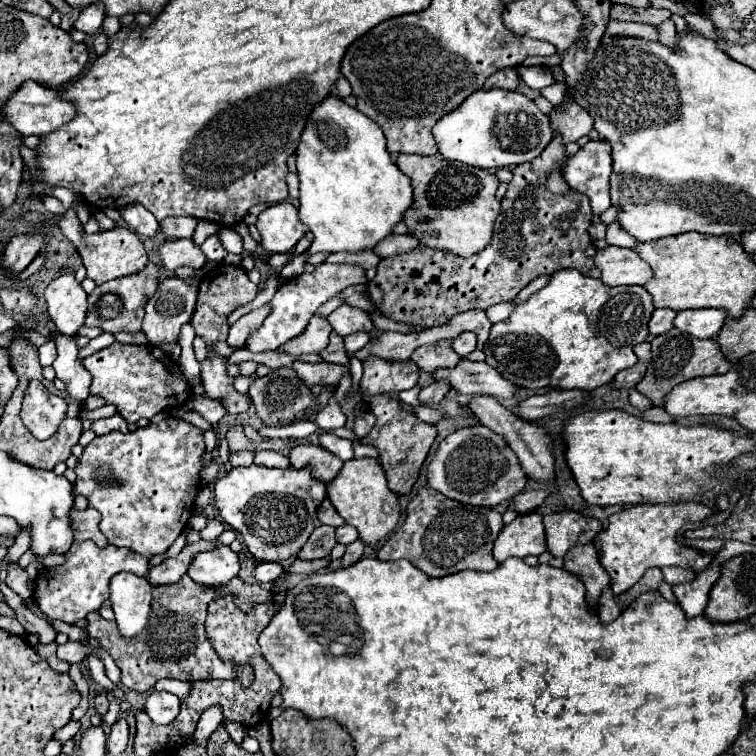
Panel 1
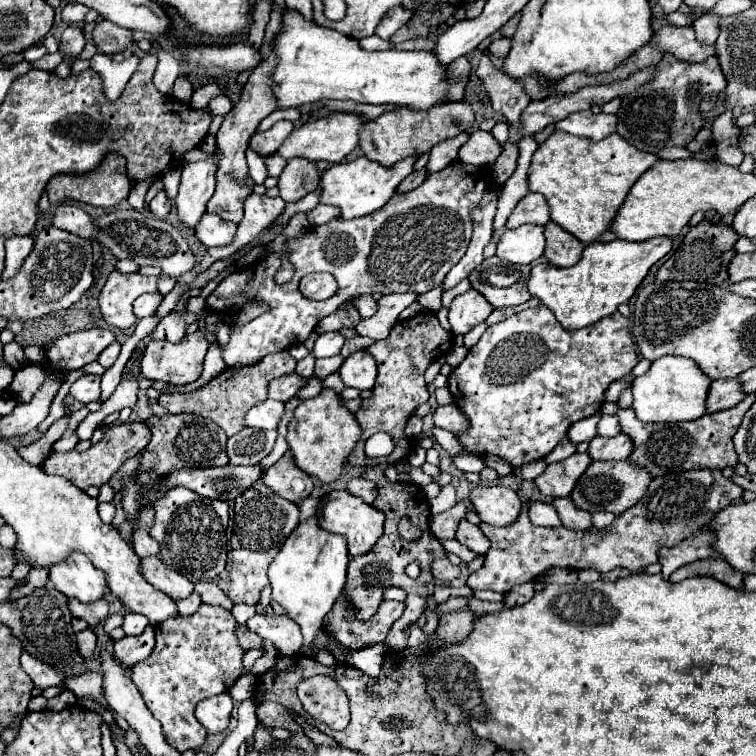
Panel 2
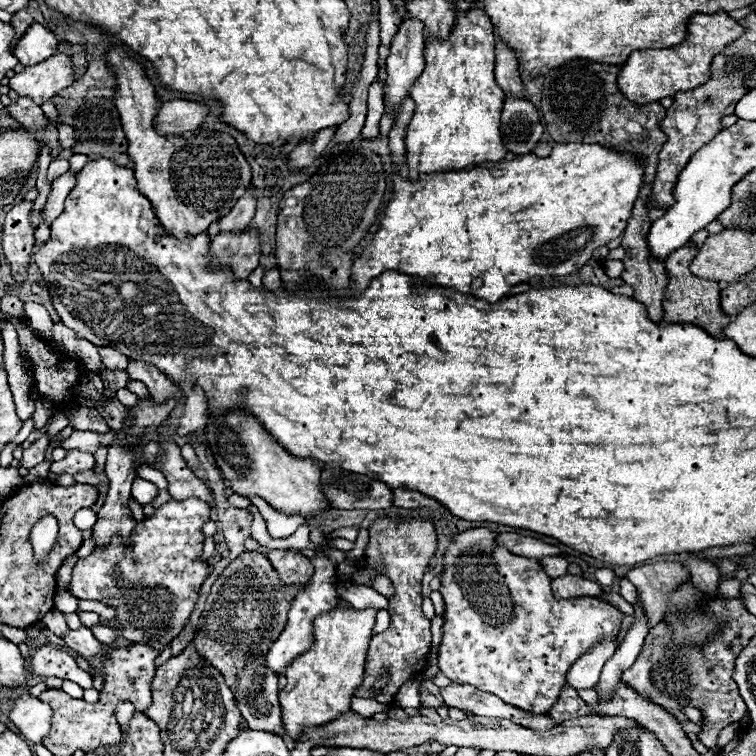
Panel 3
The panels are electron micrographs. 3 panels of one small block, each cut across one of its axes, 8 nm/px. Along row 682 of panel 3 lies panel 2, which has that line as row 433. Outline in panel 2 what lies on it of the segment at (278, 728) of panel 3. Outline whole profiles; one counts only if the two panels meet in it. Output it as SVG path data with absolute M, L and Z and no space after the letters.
M242 428L228 438L228 458L232 464L258 464L272 452L276 430Z

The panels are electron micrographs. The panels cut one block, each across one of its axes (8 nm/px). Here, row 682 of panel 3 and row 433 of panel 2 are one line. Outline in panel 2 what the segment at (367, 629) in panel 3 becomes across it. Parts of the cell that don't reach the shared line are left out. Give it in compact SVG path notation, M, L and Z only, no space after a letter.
M322 388L318 396L300 400L300 404L294 410L292 422L288 424L286 442L294 452L298 468L308 472L310 476L316 476L322 482L334 482L342 472L344 458L354 450L356 442L360 440L360 434L362 430L356 418L340 402L340 396L334 390Z

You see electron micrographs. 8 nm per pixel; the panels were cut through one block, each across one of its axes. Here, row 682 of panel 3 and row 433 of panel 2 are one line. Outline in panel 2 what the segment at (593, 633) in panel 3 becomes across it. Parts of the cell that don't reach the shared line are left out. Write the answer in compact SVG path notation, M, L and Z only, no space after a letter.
M546 306L522 310L504 322L490 326L464 362L450 374L448 390L452 392L456 406L470 420L470 430L456 436L468 452L496 454L506 458L512 466L540 460L554 450L574 422L596 414L604 404L606 388L630 374L636 364L638 356L628 332L628 318L620 312L586 328L566 330Z

